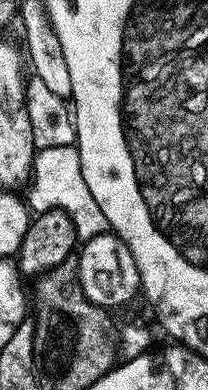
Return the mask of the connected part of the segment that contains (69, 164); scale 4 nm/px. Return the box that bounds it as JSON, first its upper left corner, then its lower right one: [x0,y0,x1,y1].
[28,145,107,239]

